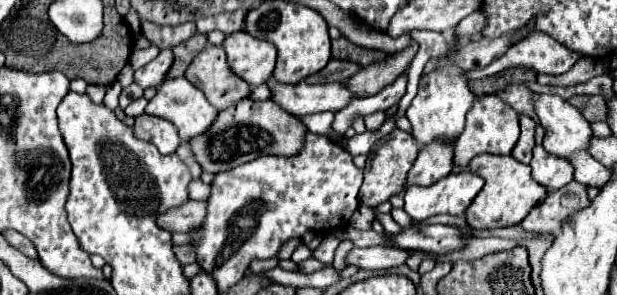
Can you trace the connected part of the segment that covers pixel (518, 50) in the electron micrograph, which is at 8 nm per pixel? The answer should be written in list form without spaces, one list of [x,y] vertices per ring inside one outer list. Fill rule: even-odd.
[[[536,30],[528,38],[510,46],[510,50],[502,58],[494,60],[490,66],[476,70],[476,72],[470,72],[470,80],[496,74],[496,72],[510,68],[510,66],[528,66],[528,68],[534,68],[536,72],[564,74],[580,58],[582,58],[582,54],[568,50],[564,44],[558,44],[546,32]]]

